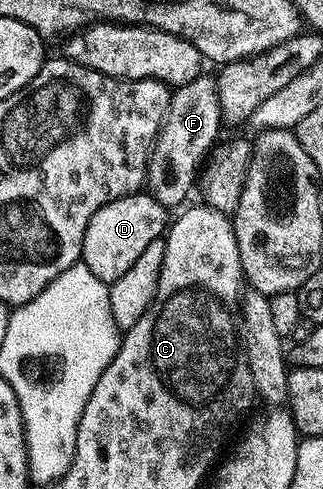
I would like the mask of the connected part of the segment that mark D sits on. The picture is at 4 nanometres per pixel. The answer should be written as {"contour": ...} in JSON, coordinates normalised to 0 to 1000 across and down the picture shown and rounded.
{"contour":[[[418,395],[387,399],[334,419],[322,419],[272,452],[272,468],[260,468],[260,501],[254,503],[251,536],[266,540],[310,575],[331,583],[353,579],[409,542],[471,493],[505,487],[520,464],[517,425],[495,419],[477,401],[461,395]]]}

